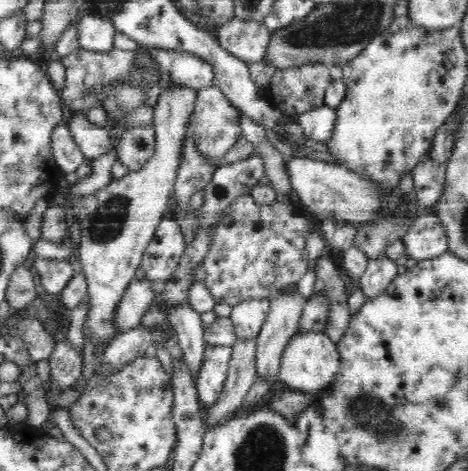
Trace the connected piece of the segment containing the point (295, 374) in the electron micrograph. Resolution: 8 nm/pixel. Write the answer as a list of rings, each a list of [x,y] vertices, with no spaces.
[[[295,332],[285,345],[279,370],[279,384],[294,391],[300,391],[314,401],[321,398],[325,392],[331,392],[333,382],[340,378],[342,370],[342,354],[330,337],[321,332]]]

